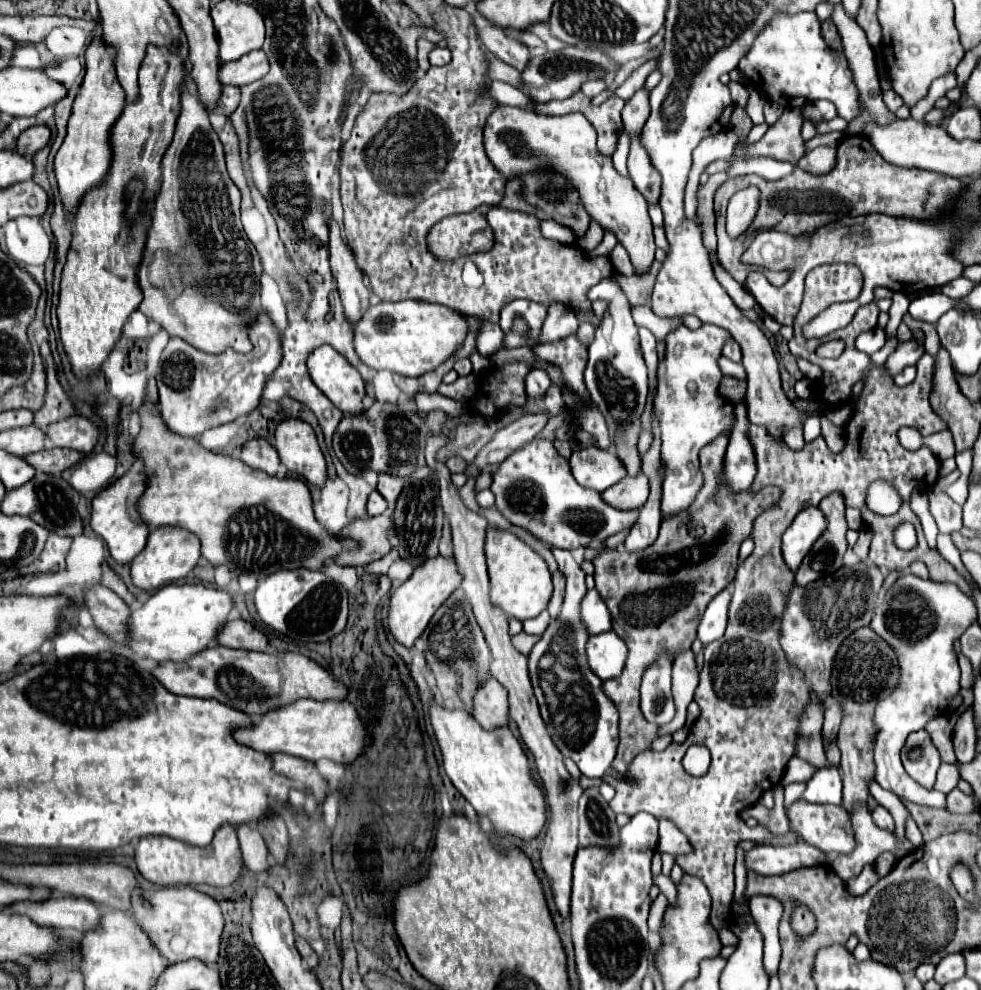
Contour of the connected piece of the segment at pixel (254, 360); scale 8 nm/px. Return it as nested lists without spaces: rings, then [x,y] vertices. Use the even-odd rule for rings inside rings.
[[[263,312],[259,314],[255,326],[249,328],[251,332],[251,344],[253,350],[249,354],[235,354],[233,350],[227,350],[219,356],[211,356],[211,354],[201,354],[197,352],[193,346],[187,346],[187,342],[183,342],[181,338],[171,338],[167,348],[161,354],[159,360],[159,372],[157,372],[157,388],[159,388],[159,406],[161,406],[161,418],[165,422],[165,426],[179,434],[179,436],[201,436],[205,430],[213,428],[213,426],[221,426],[227,424],[231,420],[235,420],[237,416],[243,416],[247,412],[251,412],[261,398],[263,392],[263,382],[267,380],[267,376],[271,376],[277,366],[279,366],[279,334],[271,324],[271,318]],[[209,366],[217,366],[217,372],[211,374],[207,368]]]

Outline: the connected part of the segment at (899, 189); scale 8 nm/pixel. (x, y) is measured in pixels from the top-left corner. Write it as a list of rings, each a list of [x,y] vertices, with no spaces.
[[[845,136],[837,146],[837,164],[827,174],[811,174],[795,164],[795,170],[781,178],[781,182],[769,182],[761,176],[739,176],[727,180],[715,194],[715,218],[717,218],[717,238],[719,238],[719,262],[721,266],[737,280],[745,282],[747,274],[753,270],[761,270],[771,284],[785,284],[787,272],[769,272],[759,266],[749,266],[741,262],[741,252],[745,250],[741,240],[729,238],[725,230],[725,210],[729,198],[747,186],[757,186],[761,192],[759,210],[753,220],[753,230],[779,230],[787,234],[811,234],[819,226],[833,222],[835,218],[859,216],[859,214],[887,214],[893,218],[931,218],[943,202],[947,202],[947,194],[955,194],[959,190],[959,180],[951,176],[941,176],[939,172],[919,170],[895,166],[871,146],[871,142],[863,136]]]

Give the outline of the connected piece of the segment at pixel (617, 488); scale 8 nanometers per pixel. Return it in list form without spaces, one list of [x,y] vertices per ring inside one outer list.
[[[639,474],[639,478],[623,478],[601,494],[601,498],[617,510],[639,510],[645,504],[647,496],[649,480],[645,474]]]

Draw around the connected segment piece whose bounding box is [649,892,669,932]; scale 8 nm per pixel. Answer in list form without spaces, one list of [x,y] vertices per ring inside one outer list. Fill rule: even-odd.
[[[661,892],[659,896],[657,896],[657,900],[651,904],[651,912],[649,912],[649,930],[651,932],[657,932],[659,930],[659,922],[661,922],[661,918],[663,918],[663,910],[669,906],[669,902],[667,902],[667,898],[665,898],[665,894]]]

